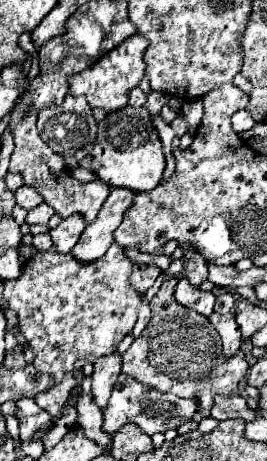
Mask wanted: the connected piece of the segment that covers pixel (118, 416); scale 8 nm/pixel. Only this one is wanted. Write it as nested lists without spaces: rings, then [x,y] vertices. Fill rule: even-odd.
[[[120,374],[118,382],[112,388],[110,402],[106,404],[106,410],[104,410],[104,424],[102,424],[102,428],[104,428],[104,432],[114,436],[114,432],[118,432],[124,424],[136,422],[136,426],[140,426],[144,430],[144,434],[152,436],[156,432],[166,432],[170,428],[178,428],[180,424],[192,420],[192,416],[196,412],[198,412],[196,400],[192,400],[192,398],[178,398],[176,394],[158,392],[156,388],[148,388],[146,384],[140,384],[132,376]]]

